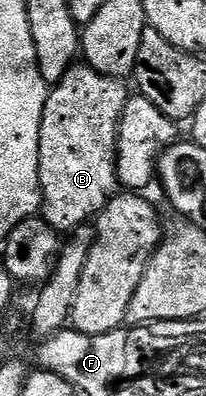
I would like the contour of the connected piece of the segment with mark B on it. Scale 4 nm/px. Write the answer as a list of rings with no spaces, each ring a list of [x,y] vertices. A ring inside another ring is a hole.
[[[84,62],[74,63],[73,67],[63,74],[61,81],[49,89],[49,97],[43,106],[43,122],[39,126],[39,186],[41,187],[40,219],[51,225],[59,234],[72,234],[78,228],[86,227],[90,222],[96,221],[97,216],[107,206],[107,202],[118,191],[117,183],[117,135],[119,122],[123,118],[123,110],[127,106],[131,95],[130,89],[124,88],[122,81],[116,76],[104,76],[89,67]]]

